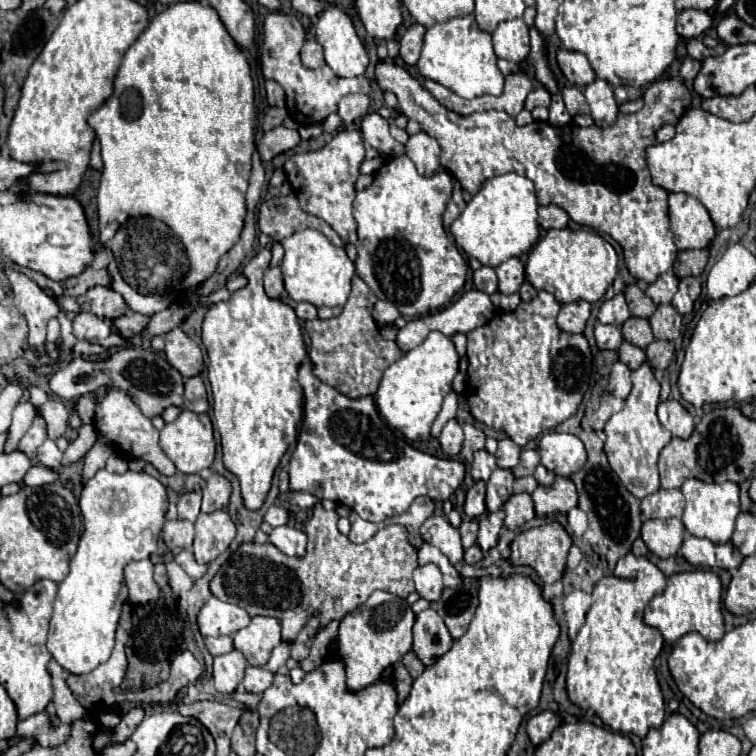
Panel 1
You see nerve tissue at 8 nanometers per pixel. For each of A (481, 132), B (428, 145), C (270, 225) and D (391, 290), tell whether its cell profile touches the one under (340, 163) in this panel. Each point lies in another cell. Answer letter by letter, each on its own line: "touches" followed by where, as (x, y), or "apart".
A: apart
B: apart
C: touches (317, 216)
D: touches (354, 218)

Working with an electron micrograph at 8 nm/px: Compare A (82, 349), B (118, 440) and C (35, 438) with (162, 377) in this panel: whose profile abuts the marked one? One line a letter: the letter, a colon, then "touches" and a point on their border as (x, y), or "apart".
A: touches (86, 358)
B: touches (133, 401)
C: apart

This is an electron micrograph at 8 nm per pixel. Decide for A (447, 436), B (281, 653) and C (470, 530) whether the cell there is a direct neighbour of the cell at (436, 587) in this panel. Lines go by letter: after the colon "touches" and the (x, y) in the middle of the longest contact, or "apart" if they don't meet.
A: apart
B: apart
C: apart

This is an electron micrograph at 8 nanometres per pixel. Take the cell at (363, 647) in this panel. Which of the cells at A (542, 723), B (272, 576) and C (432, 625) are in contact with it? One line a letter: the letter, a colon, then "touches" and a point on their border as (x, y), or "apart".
A: apart
B: touches (370, 595)
C: touches (412, 631)

